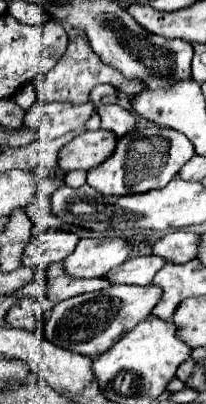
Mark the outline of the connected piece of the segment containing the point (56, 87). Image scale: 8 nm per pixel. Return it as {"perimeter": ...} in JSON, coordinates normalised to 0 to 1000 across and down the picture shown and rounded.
{"perimeter":[[[374,89],[374,94],[335,99],[335,114],[325,114],[316,134],[296,139],[296,149],[228,183],[170,193],[180,252],[209,252],[209,257],[228,257],[228,252],[413,257],[432,248],[432,228],[471,208],[539,208],[636,238],[655,238],[714,218],[714,208],[684,193],[617,193],[607,198],[597,183],[578,183],[578,173],[549,173],[549,163],[519,163],[510,153],[490,153],[490,144],[471,134],[451,134],[413,89]]]}

